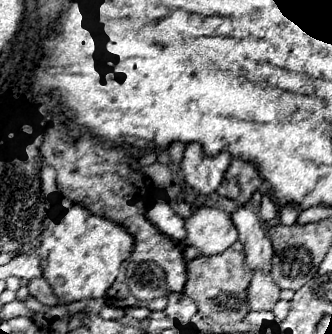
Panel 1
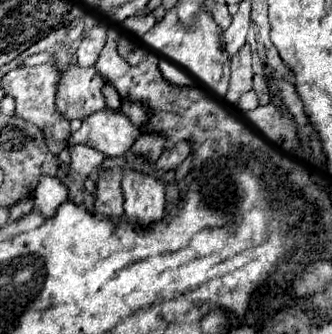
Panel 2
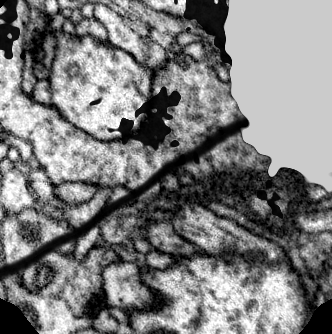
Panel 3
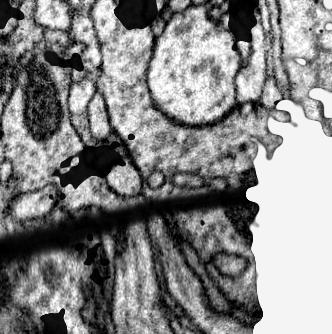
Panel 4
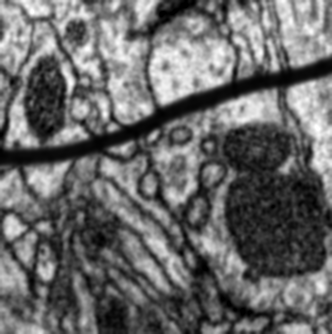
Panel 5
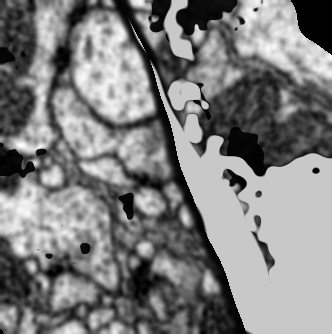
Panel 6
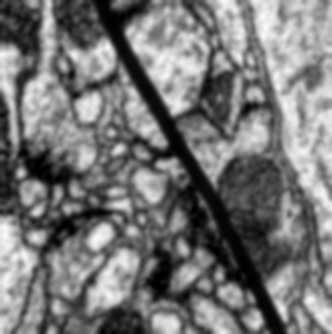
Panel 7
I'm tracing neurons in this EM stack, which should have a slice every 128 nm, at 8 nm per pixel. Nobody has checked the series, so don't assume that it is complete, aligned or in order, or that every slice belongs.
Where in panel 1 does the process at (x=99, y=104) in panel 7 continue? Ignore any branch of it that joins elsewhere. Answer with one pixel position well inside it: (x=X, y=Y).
(x=180, y=307)

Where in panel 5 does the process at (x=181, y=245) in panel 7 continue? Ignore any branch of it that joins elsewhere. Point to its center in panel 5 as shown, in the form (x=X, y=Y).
(x=265, y=237)

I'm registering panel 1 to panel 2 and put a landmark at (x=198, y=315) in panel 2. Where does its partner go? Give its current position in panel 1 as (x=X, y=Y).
(x=231, y=18)

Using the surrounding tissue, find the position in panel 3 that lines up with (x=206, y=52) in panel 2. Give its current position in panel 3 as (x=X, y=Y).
(x=106, y=63)

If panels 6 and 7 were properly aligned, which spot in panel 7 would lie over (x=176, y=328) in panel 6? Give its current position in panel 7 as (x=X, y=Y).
(x=81, y=301)

